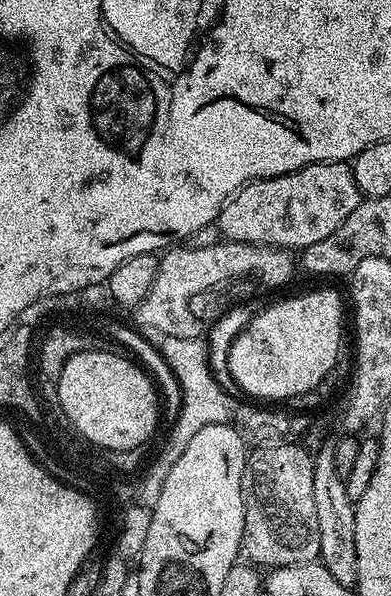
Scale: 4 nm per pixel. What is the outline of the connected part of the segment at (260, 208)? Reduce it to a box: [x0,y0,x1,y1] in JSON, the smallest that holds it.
[216,162,362,252]

